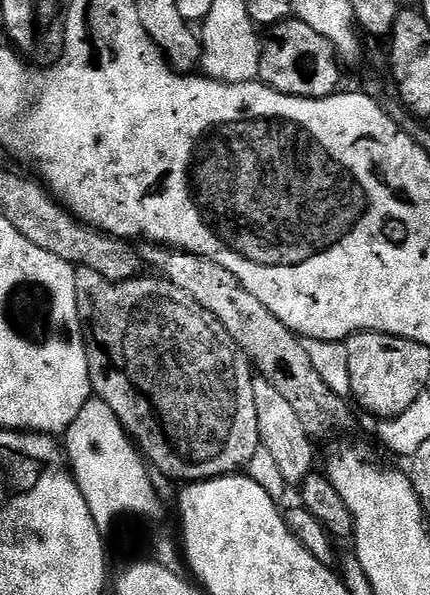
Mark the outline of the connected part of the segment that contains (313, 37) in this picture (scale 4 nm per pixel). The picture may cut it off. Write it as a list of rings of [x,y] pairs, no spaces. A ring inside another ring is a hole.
[[[290,17],[264,30],[258,80],[277,92],[311,99],[336,94],[340,88],[339,69],[330,43],[301,19]]]

